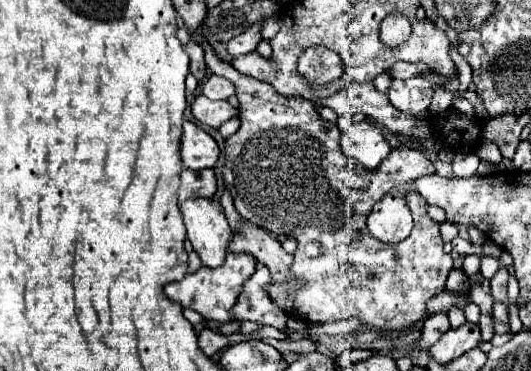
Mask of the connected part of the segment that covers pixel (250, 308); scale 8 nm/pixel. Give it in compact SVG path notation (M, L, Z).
M258 266L250 280L244 284L238 302L232 310L232 316L238 322L252 320L284 330L288 314L284 314L278 306L272 306L270 296L266 294L266 282L270 282L270 272L266 266Z

